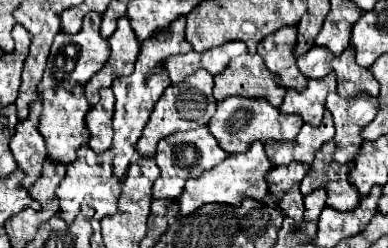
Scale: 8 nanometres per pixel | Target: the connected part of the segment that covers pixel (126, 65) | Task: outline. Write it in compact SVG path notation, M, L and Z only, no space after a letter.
M122 17L118 19L118 29L110 35L110 59L104 63L104 67L86 83L86 99L90 105L98 103L98 91L102 87L110 87L116 77L130 75L134 71L134 63L140 55L140 43L134 35L134 29L130 27L130 19Z

